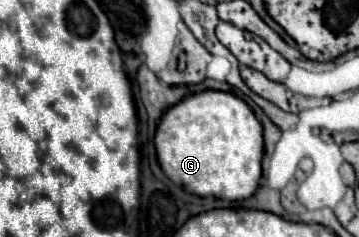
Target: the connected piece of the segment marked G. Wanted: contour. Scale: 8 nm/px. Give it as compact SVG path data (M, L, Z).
M204 90L182 98L162 116L154 144L164 174L196 196L244 200L258 188L264 154L262 124L250 106L230 92Z

